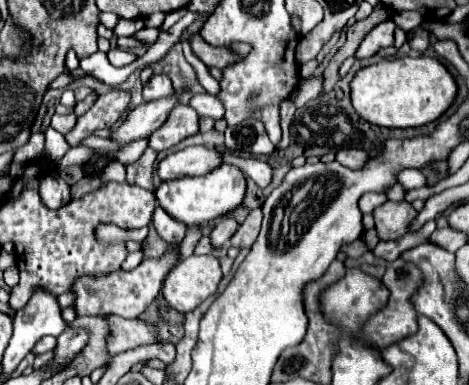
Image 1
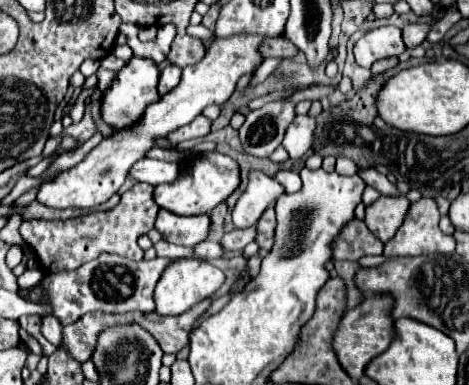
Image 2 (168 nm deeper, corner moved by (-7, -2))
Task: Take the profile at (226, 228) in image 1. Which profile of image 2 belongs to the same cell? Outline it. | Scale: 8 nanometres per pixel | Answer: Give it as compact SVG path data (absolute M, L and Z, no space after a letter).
M251 170L249 184L233 208L235 228L255 226L265 208L275 202L283 192L285 188L275 178L267 176L261 170Z

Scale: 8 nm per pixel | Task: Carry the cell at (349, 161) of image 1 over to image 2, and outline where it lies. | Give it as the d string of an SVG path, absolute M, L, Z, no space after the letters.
M367 168L367 170L359 170L359 176L369 184L373 186L381 196L399 196L399 190L393 182L387 180L385 174L373 170L373 168Z

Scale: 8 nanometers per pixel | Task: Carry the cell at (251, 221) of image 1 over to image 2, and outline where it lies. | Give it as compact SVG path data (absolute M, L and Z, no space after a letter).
M269 206L265 210L265 214L261 216L261 220L257 222L257 244L263 250L271 250L273 246L273 238L275 238L275 226L277 226L277 218L275 218L275 210L273 206Z

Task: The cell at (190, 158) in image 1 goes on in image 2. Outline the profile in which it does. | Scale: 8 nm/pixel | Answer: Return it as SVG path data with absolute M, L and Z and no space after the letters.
M141 158L141 160L137 160L131 166L129 176L133 176L137 182L145 182L145 184L157 186L157 184L173 182L179 176L181 170L183 170L181 164L161 162L161 160L151 160L151 158Z

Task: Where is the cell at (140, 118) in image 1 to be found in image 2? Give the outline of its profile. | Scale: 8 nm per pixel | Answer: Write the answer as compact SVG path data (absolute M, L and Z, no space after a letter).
M235 34L231 38L215 38L205 58L195 66L183 68L181 82L169 94L165 94L161 102L147 108L139 126L131 126L129 130L119 130L113 136L103 138L101 144L95 146L83 162L45 182L37 194L37 200L49 208L95 208L107 202L121 188L129 168L137 162L137 158L143 158L145 152L153 148L155 138L167 136L169 132L189 124L195 116L201 114L205 106L221 106L233 96L237 80L243 74L253 74L263 62L259 46L265 38L267 36L259 34Z

